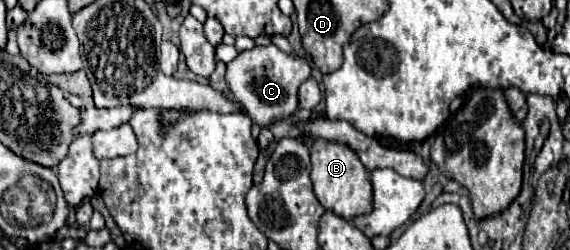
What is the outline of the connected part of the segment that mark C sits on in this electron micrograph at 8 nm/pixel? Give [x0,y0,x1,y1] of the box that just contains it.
[226,45,310,127]

